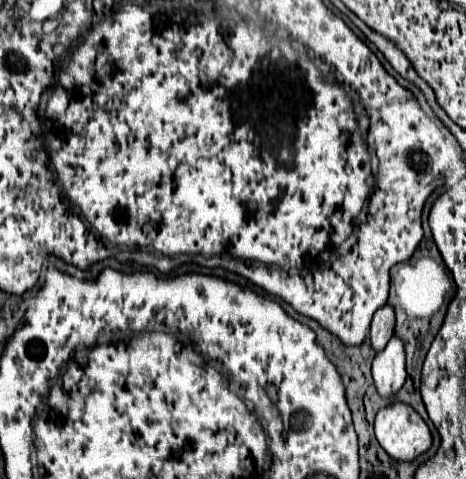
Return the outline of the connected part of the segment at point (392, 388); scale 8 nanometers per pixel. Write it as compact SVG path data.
M392 337L386 349L374 357L372 377L380 397L392 397L404 385L404 379L406 379L404 345L398 337Z

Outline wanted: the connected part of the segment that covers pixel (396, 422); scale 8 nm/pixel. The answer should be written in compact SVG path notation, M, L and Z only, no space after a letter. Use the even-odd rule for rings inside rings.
M394 403L376 415L376 439L396 461L414 461L432 445L432 435L424 419L406 403Z

